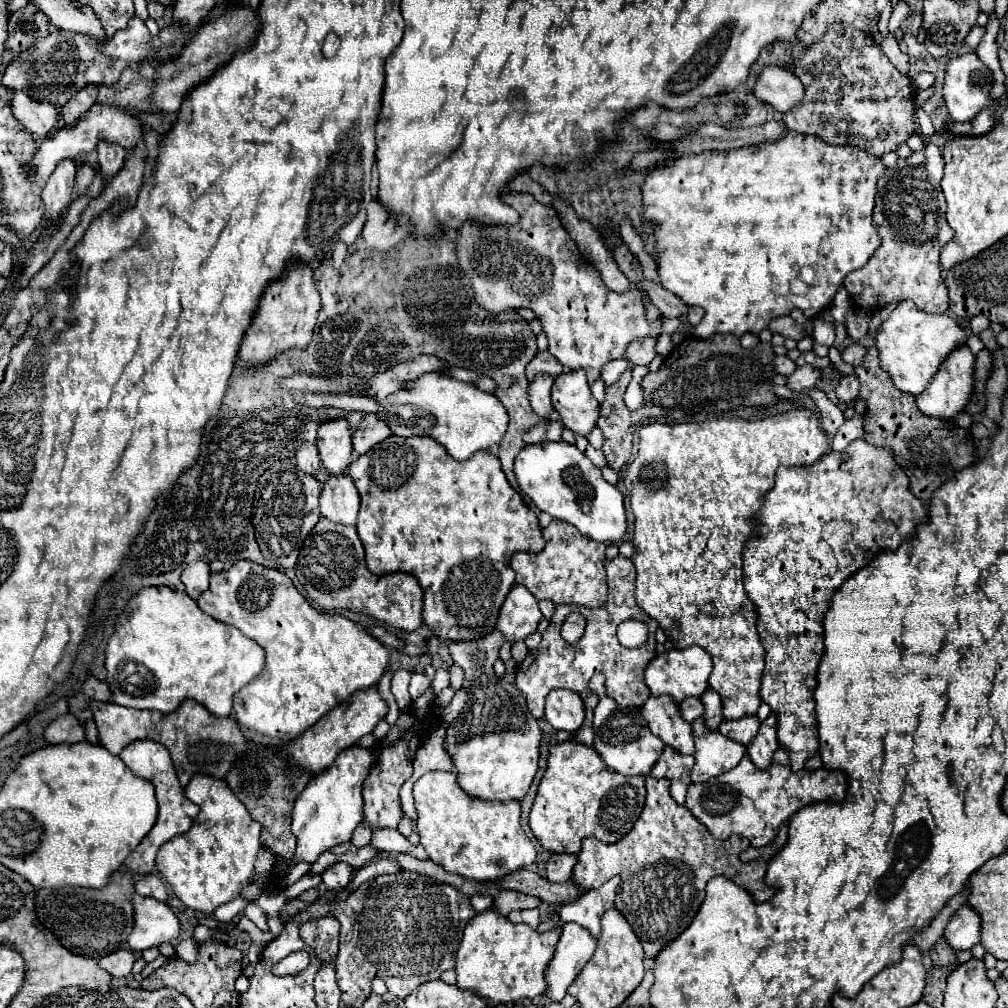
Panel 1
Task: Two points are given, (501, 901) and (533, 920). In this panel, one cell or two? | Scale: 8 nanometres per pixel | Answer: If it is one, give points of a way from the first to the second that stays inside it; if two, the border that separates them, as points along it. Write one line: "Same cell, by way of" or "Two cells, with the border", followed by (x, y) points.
Two cells, with the border (507, 917), (510, 913), (512, 913), (513, 910), (538, 908)

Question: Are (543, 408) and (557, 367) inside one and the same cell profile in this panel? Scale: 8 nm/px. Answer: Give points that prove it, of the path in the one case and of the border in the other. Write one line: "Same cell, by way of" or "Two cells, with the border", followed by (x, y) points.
Two cells, with the border (530, 383), (535, 379), (536, 375), (542, 373), (554, 377)

